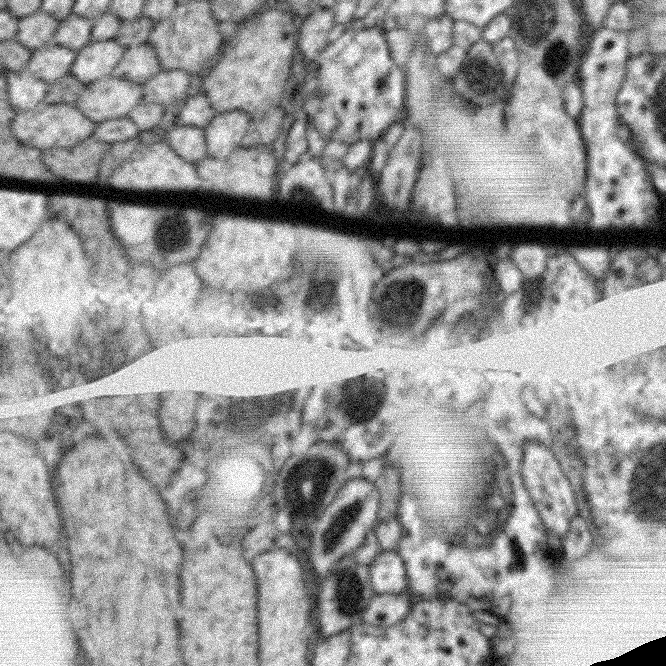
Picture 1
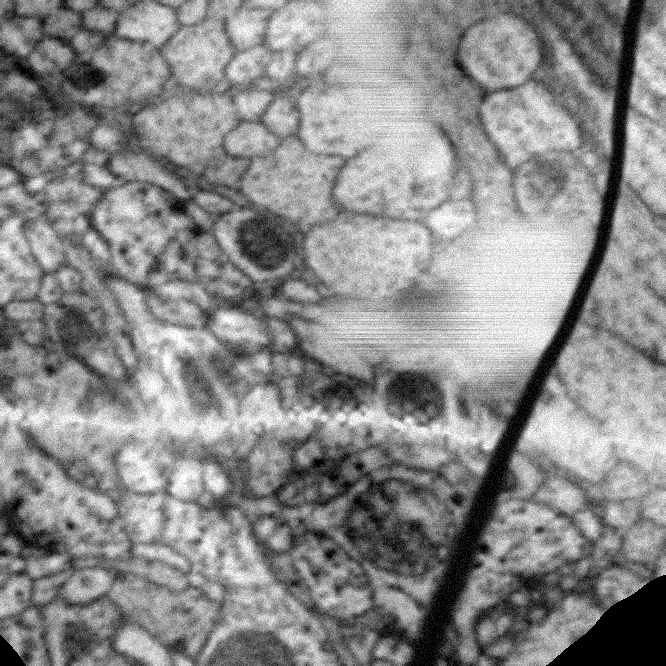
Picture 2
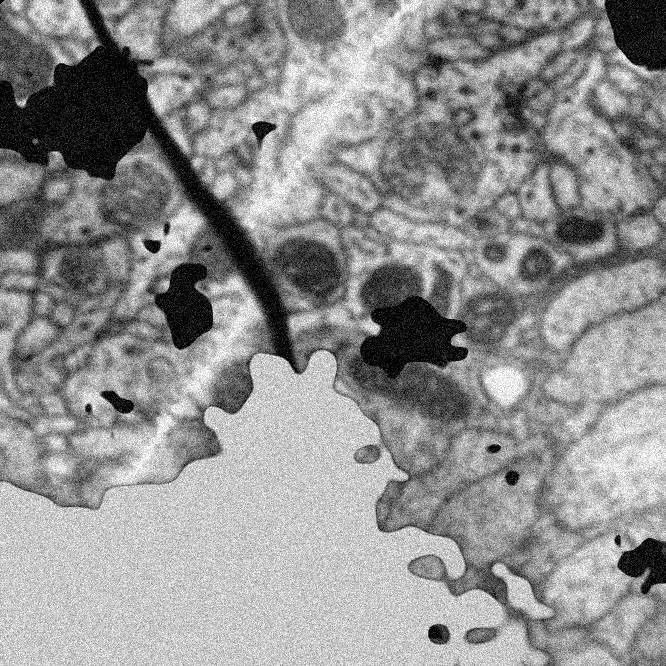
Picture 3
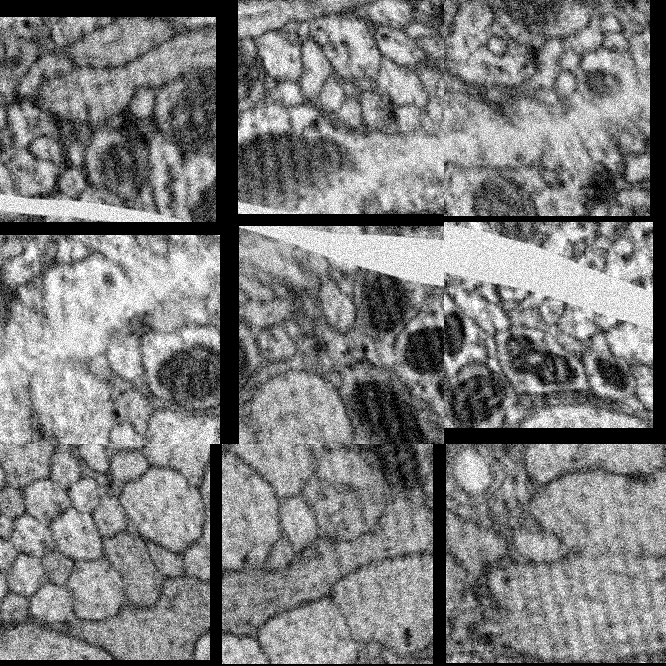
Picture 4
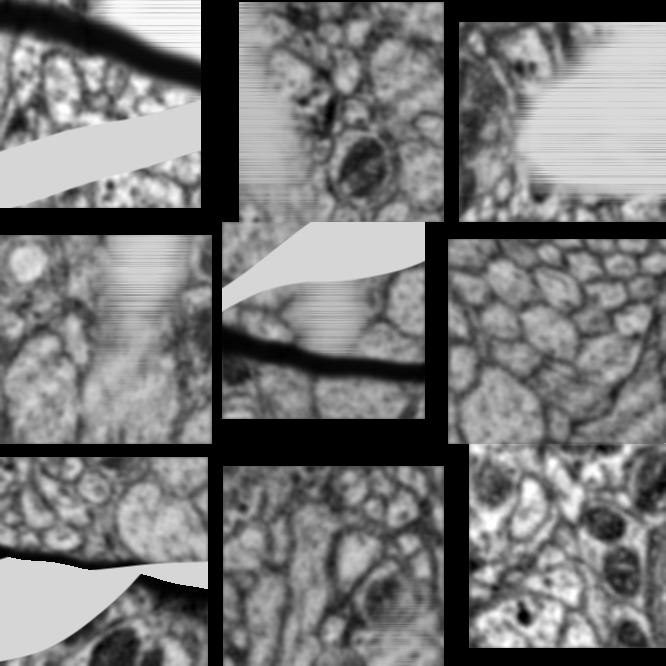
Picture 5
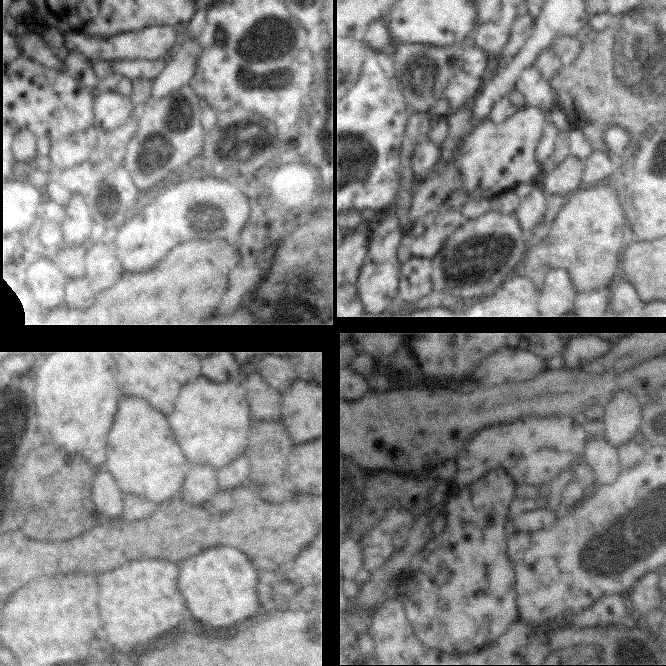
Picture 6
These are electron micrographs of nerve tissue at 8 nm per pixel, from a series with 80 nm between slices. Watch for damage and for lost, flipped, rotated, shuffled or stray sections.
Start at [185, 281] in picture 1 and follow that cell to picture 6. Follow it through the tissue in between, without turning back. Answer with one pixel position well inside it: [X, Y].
[108, 500]

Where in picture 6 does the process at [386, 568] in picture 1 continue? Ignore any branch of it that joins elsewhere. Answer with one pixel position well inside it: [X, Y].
[111, 110]

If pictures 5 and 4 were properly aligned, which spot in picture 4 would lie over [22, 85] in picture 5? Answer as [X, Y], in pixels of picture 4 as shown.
[412, 22]

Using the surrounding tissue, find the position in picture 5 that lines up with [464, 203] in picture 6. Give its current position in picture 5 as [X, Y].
[315, 155]

